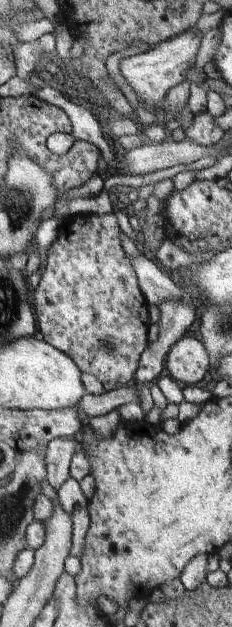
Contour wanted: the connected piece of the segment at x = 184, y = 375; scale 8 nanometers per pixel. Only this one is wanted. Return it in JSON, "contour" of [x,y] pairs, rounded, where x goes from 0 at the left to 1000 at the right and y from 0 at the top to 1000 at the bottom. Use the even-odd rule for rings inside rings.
{"contour":[[[828,533],[784,534],[711,565],[707,593],[776,616],[845,612],[905,587],[901,568]]]}

